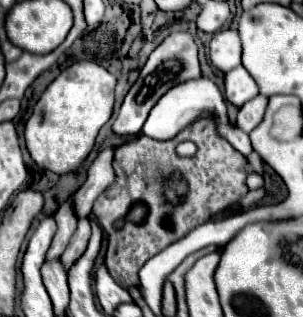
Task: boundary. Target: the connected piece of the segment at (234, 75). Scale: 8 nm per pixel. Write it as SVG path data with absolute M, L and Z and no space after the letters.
M240 65L226 73L226 99L234 103L236 107L242 107L246 101L254 99L258 95L258 85L252 79L252 75Z

